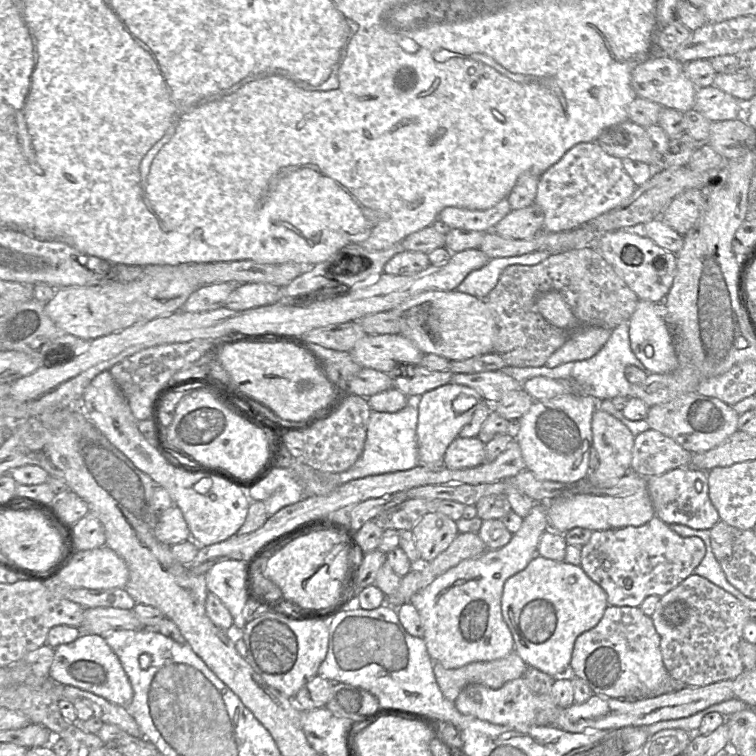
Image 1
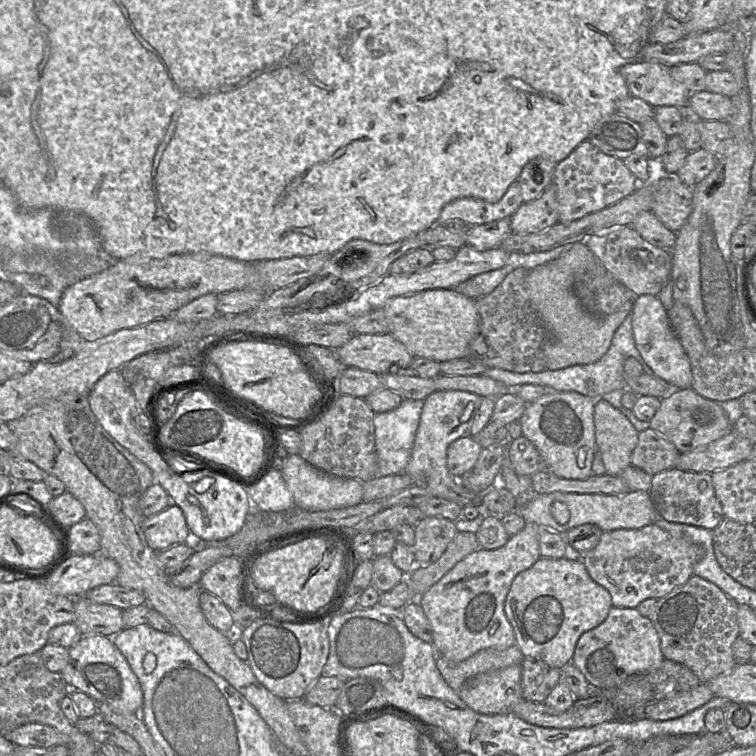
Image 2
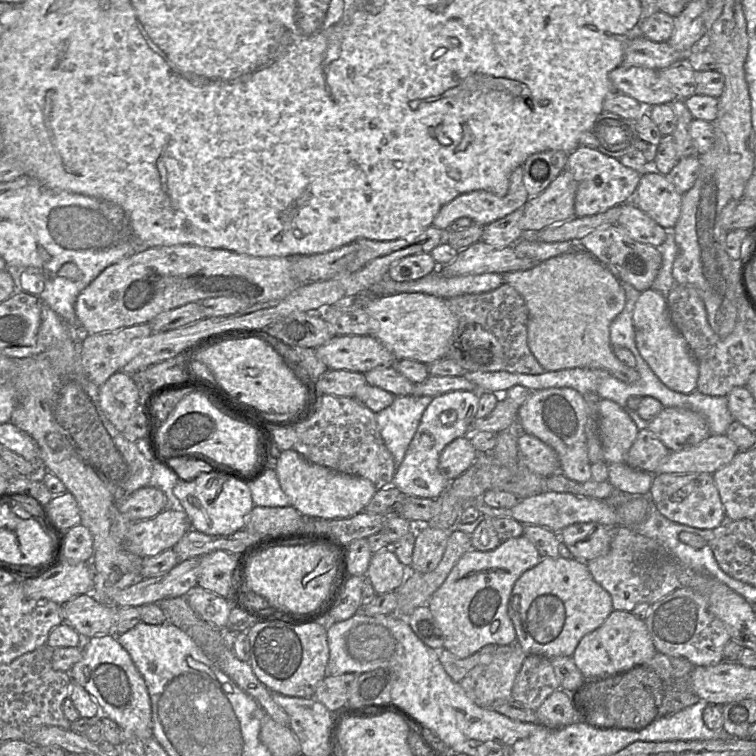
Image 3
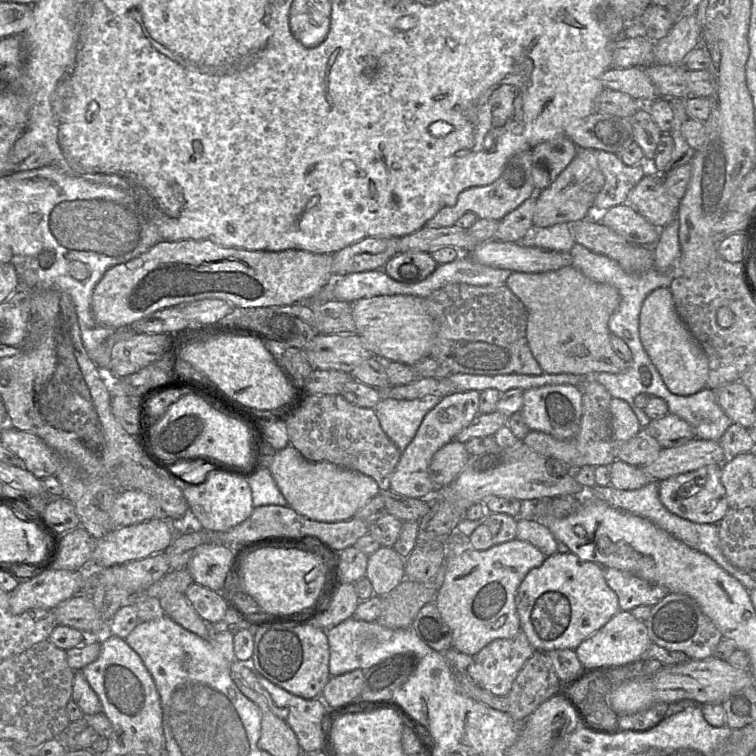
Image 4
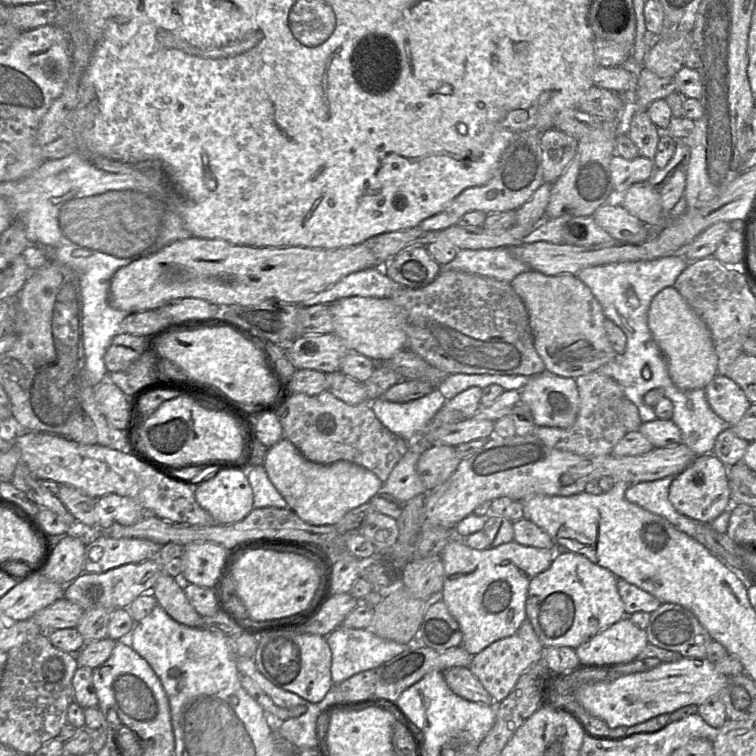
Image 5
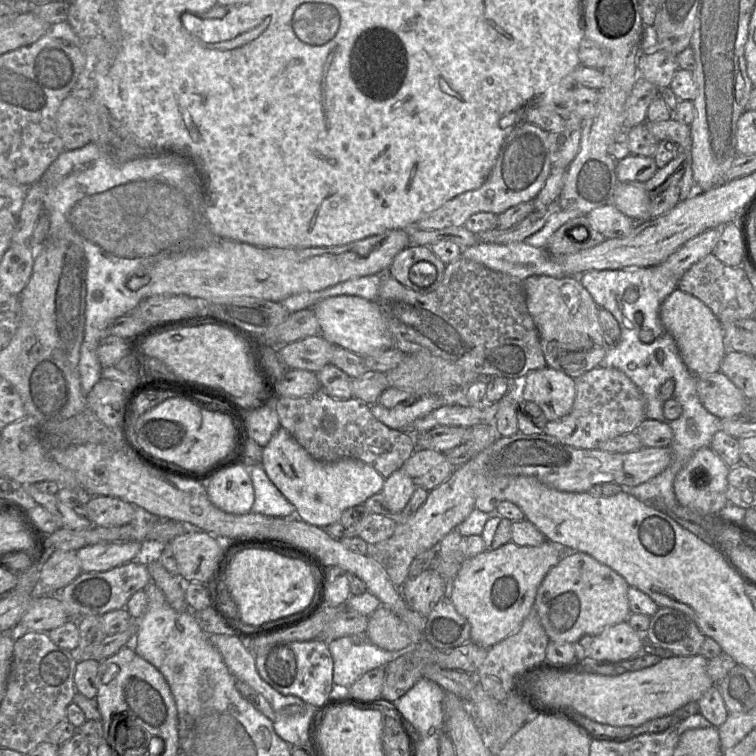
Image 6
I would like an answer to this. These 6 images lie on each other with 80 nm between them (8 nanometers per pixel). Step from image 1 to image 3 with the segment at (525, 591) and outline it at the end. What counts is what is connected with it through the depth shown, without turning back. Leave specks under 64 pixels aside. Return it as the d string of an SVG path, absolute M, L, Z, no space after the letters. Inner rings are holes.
M561 556L543 558L536 566L525 571L515 582L508 602L508 614L516 631L517 643L526 654L548 659L572 657L581 639L599 628L613 610L611 595L594 579L587 563Z

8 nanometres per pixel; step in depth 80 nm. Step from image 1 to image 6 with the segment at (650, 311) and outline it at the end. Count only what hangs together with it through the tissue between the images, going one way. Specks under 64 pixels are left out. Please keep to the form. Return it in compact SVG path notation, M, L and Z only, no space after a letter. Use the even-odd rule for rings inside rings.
M676 288L662 302L659 318L675 340L684 364L697 379L720 371L722 360L728 351L722 324L701 300Z

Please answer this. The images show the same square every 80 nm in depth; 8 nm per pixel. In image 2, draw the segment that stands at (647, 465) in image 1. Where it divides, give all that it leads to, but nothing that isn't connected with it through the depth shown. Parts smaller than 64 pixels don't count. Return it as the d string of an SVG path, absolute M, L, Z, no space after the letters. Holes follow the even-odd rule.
M648 428L638 433L638 443L632 452L630 464L654 475L674 468L680 454L671 442Z

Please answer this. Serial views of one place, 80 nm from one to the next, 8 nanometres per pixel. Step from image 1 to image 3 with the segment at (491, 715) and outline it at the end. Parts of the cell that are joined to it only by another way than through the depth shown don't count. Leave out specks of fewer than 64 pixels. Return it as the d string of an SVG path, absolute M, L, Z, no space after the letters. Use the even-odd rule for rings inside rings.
M517 641L507 644L488 644L481 649L480 663L473 667L459 682L467 696L481 707L491 707L498 699L512 698L514 680L520 671L526 654Z

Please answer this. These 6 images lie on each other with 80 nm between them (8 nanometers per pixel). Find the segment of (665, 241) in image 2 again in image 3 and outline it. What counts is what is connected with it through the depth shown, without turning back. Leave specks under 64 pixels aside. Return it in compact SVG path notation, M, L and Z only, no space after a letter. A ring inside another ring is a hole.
M633 202L621 205L621 213L616 225L620 226L632 239L659 247L666 239L667 231Z

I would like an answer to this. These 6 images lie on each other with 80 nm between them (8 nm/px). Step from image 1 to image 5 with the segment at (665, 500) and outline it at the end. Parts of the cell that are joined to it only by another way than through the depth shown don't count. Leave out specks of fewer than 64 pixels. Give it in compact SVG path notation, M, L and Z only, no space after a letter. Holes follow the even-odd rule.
M712 452L697 456L686 469L675 476L669 488L669 501L682 515L699 522L711 523L733 505L728 467Z

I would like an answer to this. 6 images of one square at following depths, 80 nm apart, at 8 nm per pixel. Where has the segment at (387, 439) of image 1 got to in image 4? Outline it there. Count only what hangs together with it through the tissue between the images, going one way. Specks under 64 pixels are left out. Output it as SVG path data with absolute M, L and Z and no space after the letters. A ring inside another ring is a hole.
M427 395L407 400L383 396L374 410L383 431L403 453L416 435L425 415L442 398Z

